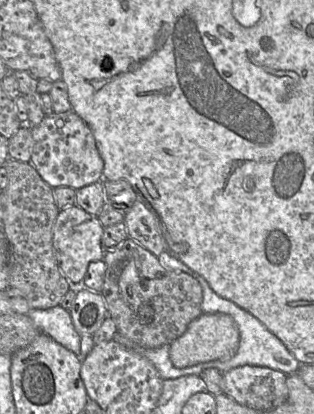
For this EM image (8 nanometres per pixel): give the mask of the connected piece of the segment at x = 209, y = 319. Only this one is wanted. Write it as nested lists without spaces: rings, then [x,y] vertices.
[[[224,313],[201,314],[193,320],[185,333],[170,344],[169,356],[177,368],[187,368],[199,363],[229,360],[239,347],[239,331],[233,318]]]

